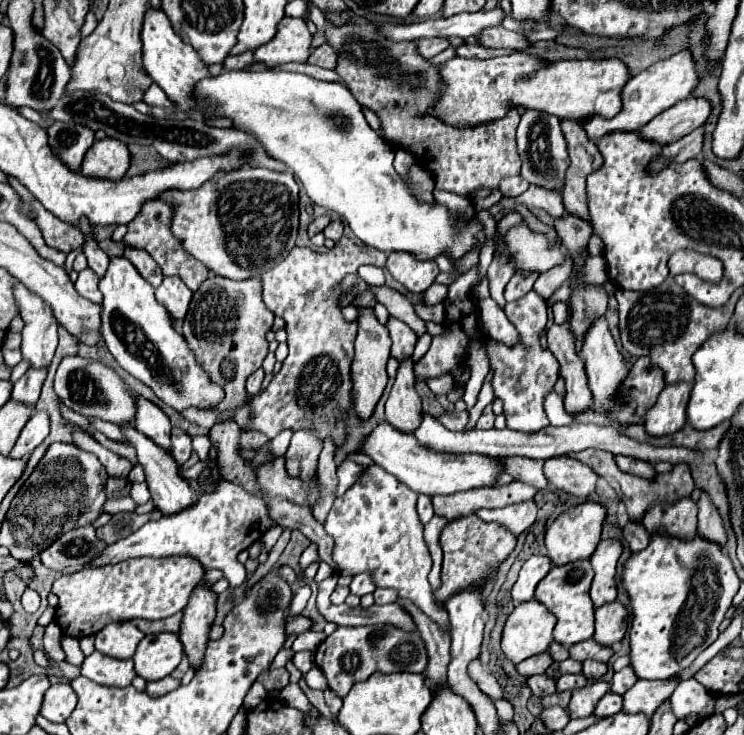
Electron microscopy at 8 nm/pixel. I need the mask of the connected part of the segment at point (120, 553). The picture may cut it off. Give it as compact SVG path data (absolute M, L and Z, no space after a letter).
M221 480L217 490L213 494L203 494L199 502L179 514L163 516L159 520L151 520L143 524L137 532L133 532L127 538L121 538L115 544L109 544L103 552L99 552L97 558L93 558L91 566L101 568L107 564L117 564L129 558L141 558L141 556L193 556L197 558L207 570L219 568L223 570L225 578L233 588L241 586L245 582L245 566L239 564L237 554L251 546L263 532L269 530L273 520L267 516L267 504L261 502L261 498L251 496L241 486Z

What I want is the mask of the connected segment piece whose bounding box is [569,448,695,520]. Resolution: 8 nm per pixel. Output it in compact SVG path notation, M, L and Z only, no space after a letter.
M591 448L591 450L583 450L583 452L570 453L569 456L577 458L583 464L587 464L589 468L595 470L595 474L603 476L609 482L609 486L617 492L617 496L627 506L627 512L629 512L631 520L641 520L641 516L645 516L645 512L649 510L649 506L657 504L657 500L677 500L677 496L691 496L691 492L695 488L693 478L691 478L691 472L689 472L689 466L685 466L685 464L673 466L673 472L659 474L655 480L645 480L645 478L639 478L639 476L631 476L631 474L621 472L617 468L611 452L601 452L601 450L593 450Z

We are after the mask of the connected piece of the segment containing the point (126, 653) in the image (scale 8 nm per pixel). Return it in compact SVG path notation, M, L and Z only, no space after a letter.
M117 622L95 634L95 650L111 658L131 658L145 634L133 622Z

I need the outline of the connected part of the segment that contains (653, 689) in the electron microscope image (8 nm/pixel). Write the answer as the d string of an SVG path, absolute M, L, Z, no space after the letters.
M637 680L623 694L623 710L629 714L643 712L653 716L659 704L663 704L677 688L677 680Z

